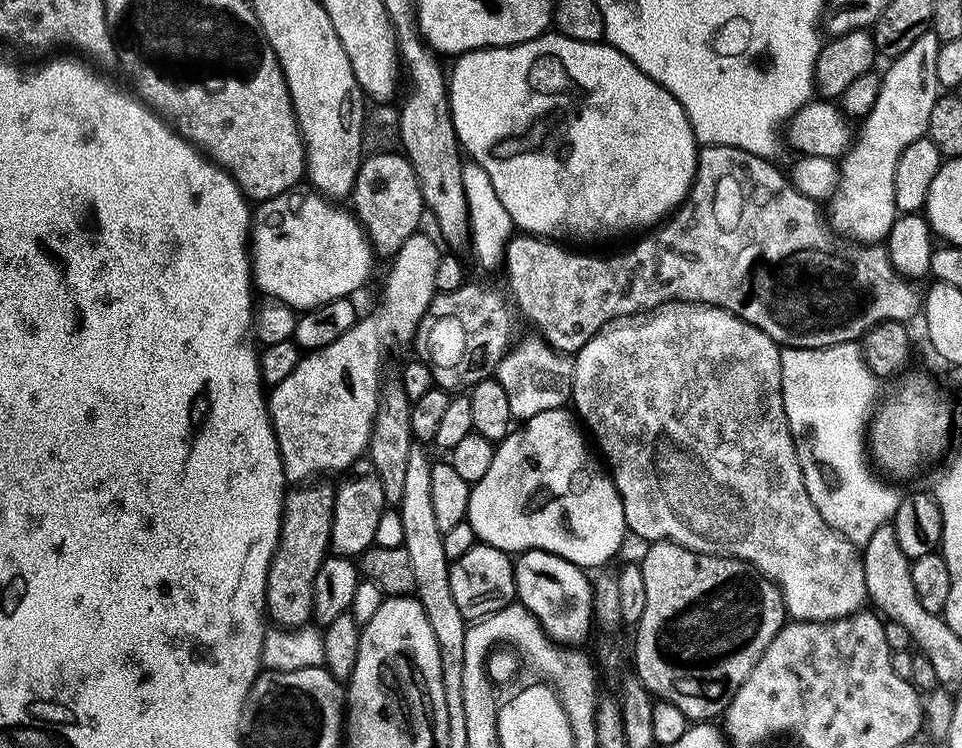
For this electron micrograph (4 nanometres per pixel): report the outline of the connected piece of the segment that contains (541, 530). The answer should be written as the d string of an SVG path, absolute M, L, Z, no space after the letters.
M558 408L523 421L508 433L508 437L499 441L492 453L490 470L472 485L466 521L473 528L475 539L509 554L546 550L585 570L600 568L607 560L617 559L626 535L622 502L611 475L596 465L597 457L583 435L585 433L573 413Z

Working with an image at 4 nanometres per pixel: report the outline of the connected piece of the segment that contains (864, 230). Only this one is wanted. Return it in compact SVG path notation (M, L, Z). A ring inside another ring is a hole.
M925 34L922 38L918 38L918 42L914 42L914 46L910 46L910 50L895 57L889 63L892 65L882 72L878 102L874 102L874 110L870 110L870 114L863 117L861 124L864 125L860 128L860 134L858 130L854 143L839 161L839 184L835 198L829 199L826 204L827 219L841 237L850 236L854 240L860 240L856 242L887 241L888 232L894 226L898 215L896 203L892 201L894 198L894 170L898 170L898 158L902 158L902 150L906 150L910 142L925 139L930 122L930 110L934 110L937 100L942 95L934 59L940 46L941 42L938 37L933 34Z

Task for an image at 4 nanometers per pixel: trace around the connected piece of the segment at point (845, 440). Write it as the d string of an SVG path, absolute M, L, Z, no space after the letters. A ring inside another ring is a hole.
M856 342L830 344L823 348L784 348L780 353L780 365L784 409L792 436L796 440L796 453L802 466L806 490L831 528L841 532L850 542L863 546L880 526L893 519L902 499L901 493L896 493L886 481L879 480L868 469L870 452L866 447L866 433L878 404L878 377L869 368L861 345Z

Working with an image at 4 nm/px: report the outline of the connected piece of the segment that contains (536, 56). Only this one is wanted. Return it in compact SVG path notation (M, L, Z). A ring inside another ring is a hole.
M545 34L538 40L530 42L522 42L515 44L513 48L475 48L472 52L465 52L455 57L456 64L450 68L450 75L447 77L448 85L448 106L452 114L452 125L456 131L456 138L460 142L460 147L465 153L468 152L473 161L480 165L482 170L486 170L486 174L490 178L490 182L494 186L494 194L498 194L498 202L502 202L502 206L506 206L506 214L510 214L513 225L521 233L531 234L533 236L543 236L545 238L564 238L560 236L569 236L572 240L604 240L607 236L616 236L619 232L628 232L631 228L644 228L640 230L648 230L653 226L659 225L669 214L676 211L681 204L684 203L689 190L692 188L692 180L696 177L696 157L698 155L698 141L696 135L692 132L692 123L688 121L688 115L685 114L684 108L670 95L665 88L650 79L638 66L634 66L634 62L630 62L630 58L626 58L616 48L607 42L593 42L590 40L571 40L568 36L559 34Z

